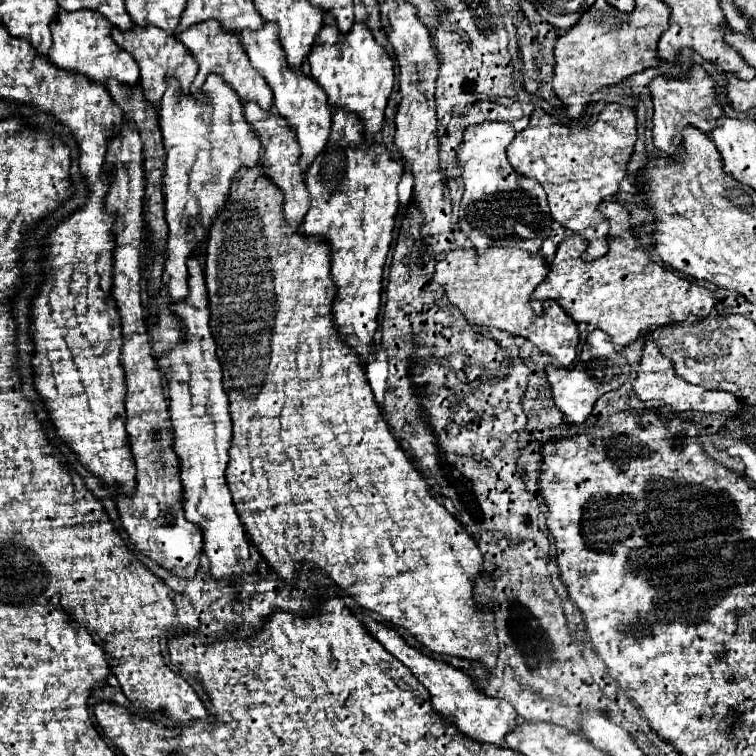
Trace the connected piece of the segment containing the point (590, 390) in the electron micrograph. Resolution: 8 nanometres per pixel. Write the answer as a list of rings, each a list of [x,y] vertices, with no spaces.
[[[615,350],[613,354],[603,354],[603,356],[591,356],[589,362],[583,362],[583,364],[575,364],[571,368],[571,372],[565,372],[561,370],[561,376],[559,376],[559,368],[551,368],[551,378],[549,378],[549,384],[553,388],[553,400],[557,404],[557,408],[565,414],[565,418],[573,424],[583,424],[587,420],[587,416],[591,414],[595,402],[611,392],[611,390],[617,390],[631,374],[631,366],[629,362]]]

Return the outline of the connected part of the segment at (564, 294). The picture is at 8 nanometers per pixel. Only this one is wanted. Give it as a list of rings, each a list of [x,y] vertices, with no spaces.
[[[603,202],[599,210],[609,218],[609,252],[599,260],[581,262],[581,254],[587,250],[587,240],[583,236],[569,236],[563,240],[551,262],[551,272],[531,294],[533,308],[535,300],[555,300],[577,324],[593,324],[607,332],[617,350],[633,344],[649,326],[677,324],[687,320],[689,314],[699,318],[711,314],[717,304],[713,292],[703,286],[691,286],[689,280],[653,261],[636,240],[625,206],[619,202]]]

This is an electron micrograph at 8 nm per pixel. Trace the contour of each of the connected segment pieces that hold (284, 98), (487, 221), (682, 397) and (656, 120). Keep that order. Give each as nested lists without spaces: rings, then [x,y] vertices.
[[[265,22],[261,30],[243,30],[239,38],[241,38],[243,48],[247,50],[251,66],[257,68],[265,76],[267,84],[271,86],[273,96],[275,96],[275,108],[289,122],[289,126],[297,132],[297,140],[303,152],[299,164],[303,166],[303,170],[307,170],[313,158],[327,144],[329,130],[331,130],[331,106],[327,102],[325,90],[319,88],[311,76],[291,70],[287,56],[283,54],[283,46],[279,46],[279,34],[277,34],[275,22]]]
[[[481,122],[475,126],[467,126],[463,144],[457,150],[457,164],[461,168],[461,180],[465,182],[465,194],[461,200],[463,220],[461,230],[469,236],[469,240],[475,244],[477,252],[483,254],[491,246],[515,246],[523,248],[527,252],[539,252],[541,244],[549,238],[553,218],[549,214],[547,206],[547,194],[543,186],[535,178],[525,178],[513,170],[513,166],[507,160],[505,148],[515,138],[515,128],[509,122]]]
[[[647,338],[643,348],[643,360],[639,366],[639,376],[633,382],[633,390],[641,400],[659,400],[663,402],[671,412],[731,412],[737,414],[743,408],[743,402],[725,390],[709,390],[703,386],[693,386],[681,376],[675,374],[673,362],[665,358],[659,348]]]
[[[693,66],[685,80],[679,78],[665,78],[659,76],[651,82],[651,94],[655,104],[655,116],[653,116],[653,142],[659,150],[673,156],[675,150],[683,144],[681,132],[687,126],[695,126],[701,132],[711,132],[719,118],[723,116],[721,102],[717,102],[717,82],[709,78],[709,74],[701,66]]]

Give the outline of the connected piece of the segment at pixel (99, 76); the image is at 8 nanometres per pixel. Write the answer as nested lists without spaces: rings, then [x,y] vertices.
[[[83,8],[79,12],[59,10],[55,20],[51,22],[53,46],[49,50],[49,60],[63,70],[85,74],[87,78],[91,78],[95,82],[107,82],[109,78],[117,78],[125,84],[135,86],[139,82],[137,62],[129,52],[125,52],[123,48],[119,48],[113,42],[111,34],[109,34],[111,28],[113,28],[113,24],[107,22],[107,18],[103,18],[103,14],[99,14],[95,10],[87,10],[87,8]]]

